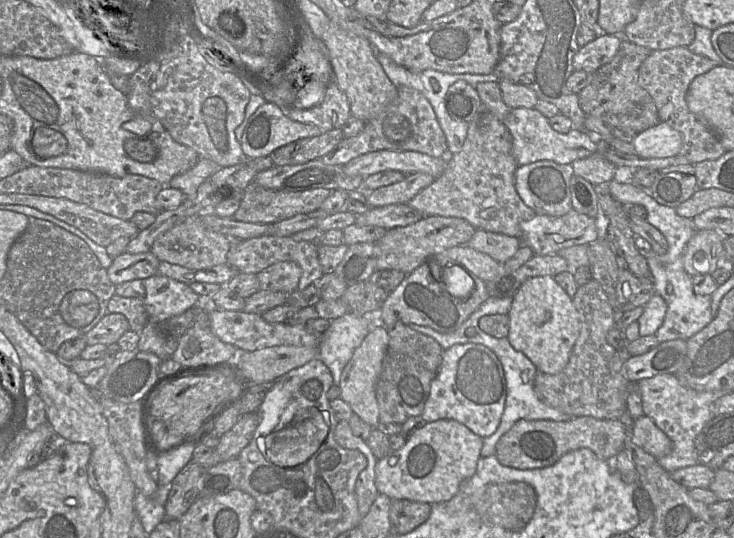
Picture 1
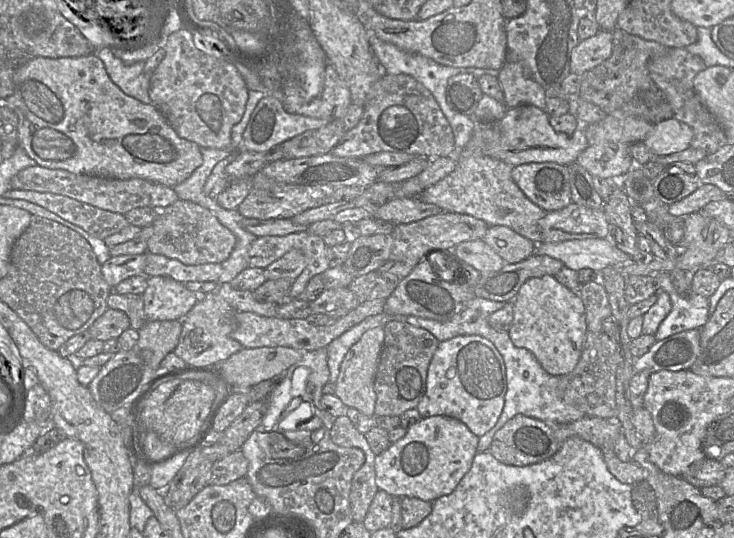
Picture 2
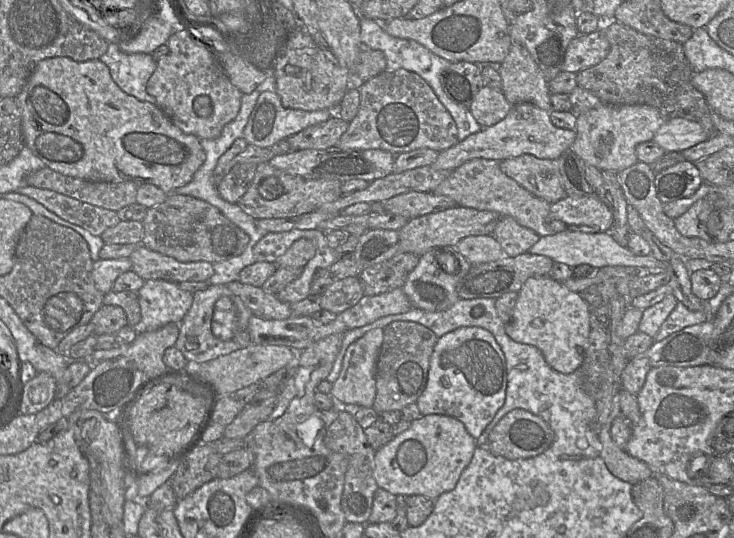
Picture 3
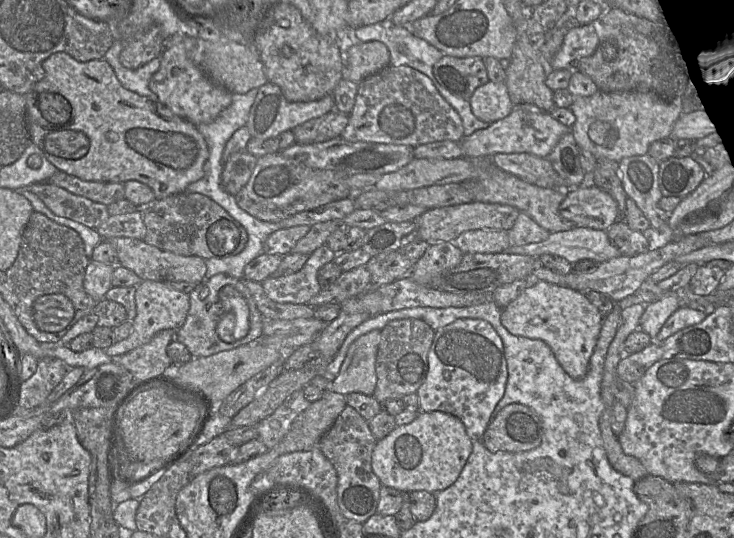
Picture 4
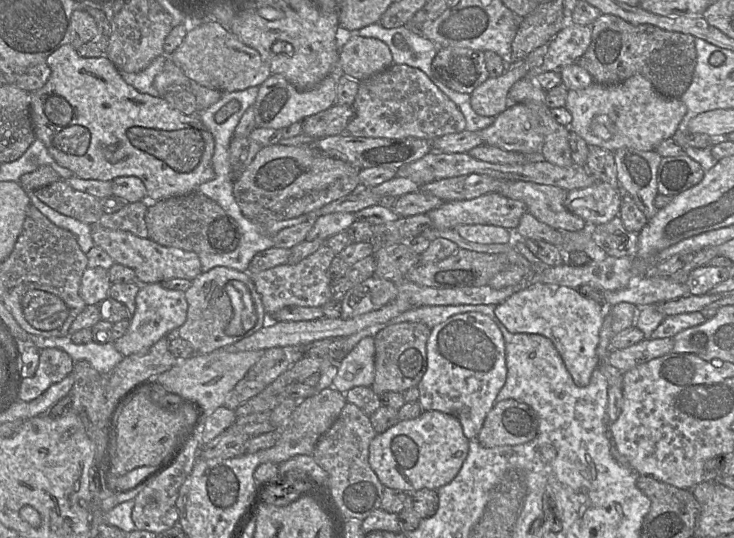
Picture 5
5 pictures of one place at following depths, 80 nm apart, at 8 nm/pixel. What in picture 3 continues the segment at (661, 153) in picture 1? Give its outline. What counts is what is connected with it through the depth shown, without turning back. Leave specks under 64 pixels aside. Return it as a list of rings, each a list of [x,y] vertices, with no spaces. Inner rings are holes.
[[[668,117],[656,131],[653,141],[666,152],[681,152],[707,138],[701,124],[682,117]]]

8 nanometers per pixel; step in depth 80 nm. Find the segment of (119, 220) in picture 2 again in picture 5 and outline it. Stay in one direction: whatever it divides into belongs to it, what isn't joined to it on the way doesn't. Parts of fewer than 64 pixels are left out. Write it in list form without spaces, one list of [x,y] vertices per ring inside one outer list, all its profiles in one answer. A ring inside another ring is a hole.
[[[61,178],[34,193],[40,201],[55,211],[89,225],[99,223],[104,214],[100,199],[73,189]]]

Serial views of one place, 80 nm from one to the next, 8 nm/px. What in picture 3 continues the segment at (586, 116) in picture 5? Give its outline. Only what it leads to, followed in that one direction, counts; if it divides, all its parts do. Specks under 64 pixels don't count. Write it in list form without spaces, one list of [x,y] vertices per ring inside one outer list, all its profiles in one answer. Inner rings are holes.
[[[601,103],[576,117],[576,139],[572,145],[574,153],[585,163],[603,170],[620,172],[637,160],[636,146],[651,141],[668,117],[648,105],[609,105]]]

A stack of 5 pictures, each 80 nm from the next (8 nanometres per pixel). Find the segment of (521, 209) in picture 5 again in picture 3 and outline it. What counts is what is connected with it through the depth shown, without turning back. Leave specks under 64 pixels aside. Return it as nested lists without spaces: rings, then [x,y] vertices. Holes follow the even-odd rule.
[[[455,206],[444,211],[433,212],[409,220],[399,232],[400,252],[408,252],[421,257],[427,251],[446,246],[456,246],[468,236],[492,235],[497,223],[503,216],[493,211]]]

